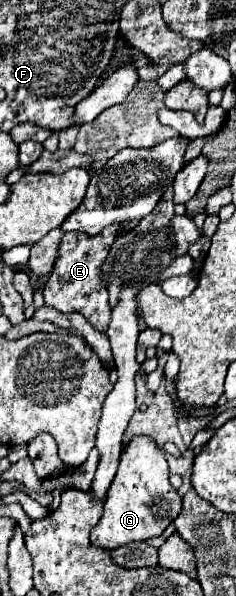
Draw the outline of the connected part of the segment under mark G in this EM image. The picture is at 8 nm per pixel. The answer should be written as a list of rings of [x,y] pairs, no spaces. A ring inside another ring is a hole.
[[[135,437],[121,453],[117,475],[109,487],[103,517],[91,531],[95,547],[113,551],[131,541],[147,541],[159,537],[177,517],[181,497],[169,483],[169,467],[165,453],[149,437]]]

